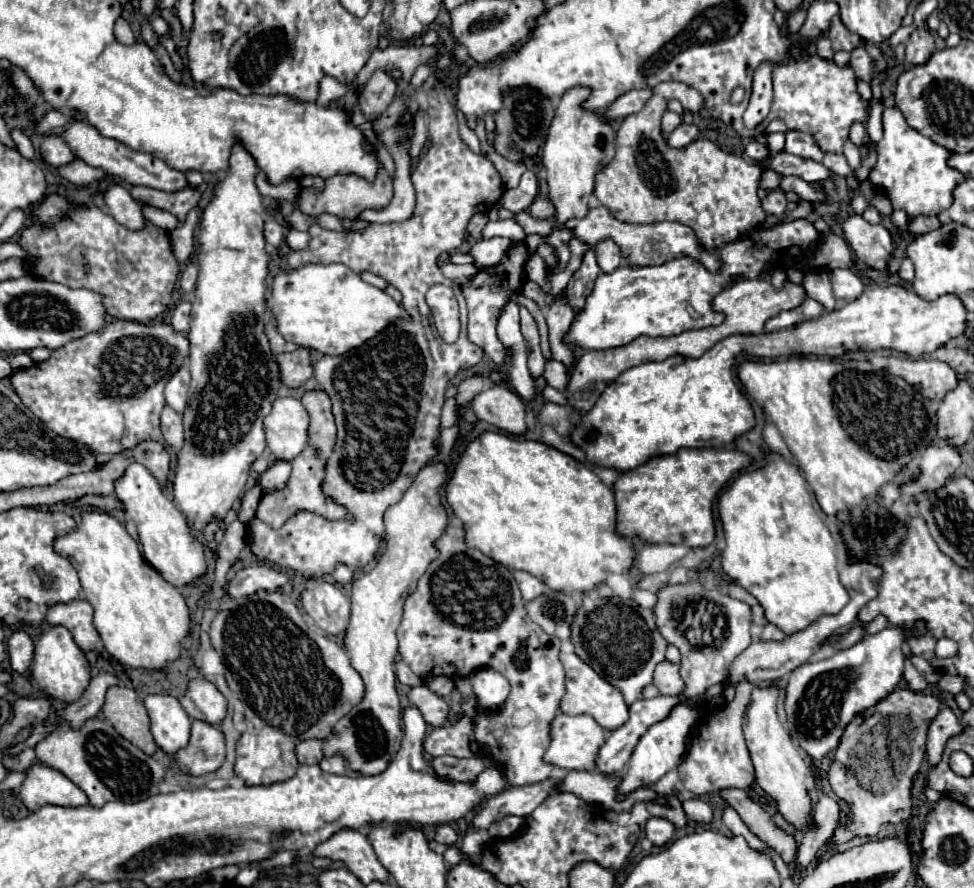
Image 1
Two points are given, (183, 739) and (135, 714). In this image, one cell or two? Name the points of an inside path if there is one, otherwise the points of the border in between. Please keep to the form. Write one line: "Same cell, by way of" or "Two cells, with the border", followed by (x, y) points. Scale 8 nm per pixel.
Two cells, with the border (143, 697), (147, 713), (150, 717), (151, 731), (153, 737), (155, 738), (155, 743), (158, 745), (159, 751)

